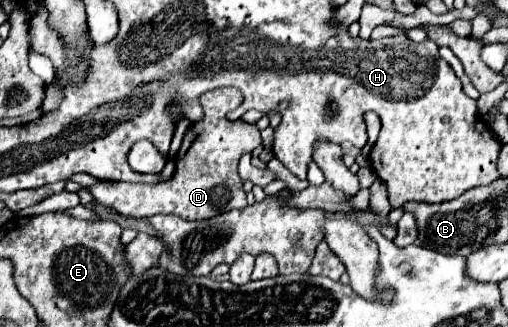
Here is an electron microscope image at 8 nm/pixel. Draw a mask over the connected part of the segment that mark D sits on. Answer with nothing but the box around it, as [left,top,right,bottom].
[91,87,261,221]

